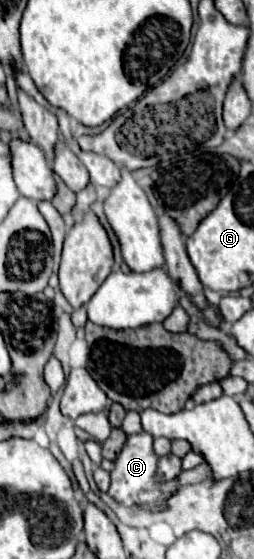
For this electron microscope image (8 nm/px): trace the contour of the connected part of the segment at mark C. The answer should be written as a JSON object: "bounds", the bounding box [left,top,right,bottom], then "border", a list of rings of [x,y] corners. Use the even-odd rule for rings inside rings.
{"bounds":[108,430,180,510],"border":[[[142,430],[138,434],[128,434],[120,454],[114,460],[114,470],[110,472],[110,490],[108,490],[108,494],[116,502],[120,502],[122,506],[134,506],[134,504],[140,504],[138,494],[142,490],[156,490],[160,496],[154,502],[154,506],[150,506],[150,508],[152,510],[164,510],[168,498],[172,498],[178,492],[178,488],[180,488],[178,476],[168,480],[168,482],[158,480],[158,454],[154,452],[154,438],[152,438],[152,434],[148,434],[146,430]]]}

